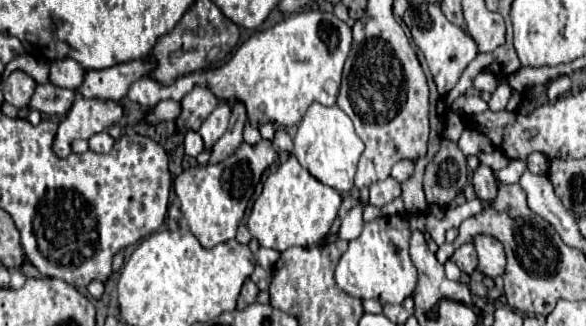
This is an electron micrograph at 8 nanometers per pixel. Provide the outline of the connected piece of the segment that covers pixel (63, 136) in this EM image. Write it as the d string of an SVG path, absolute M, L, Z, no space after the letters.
M77 97L67 117L57 125L57 135L53 141L55 155L67 157L75 139L89 139L91 135L105 131L107 127L117 123L121 115L121 105L115 101Z

